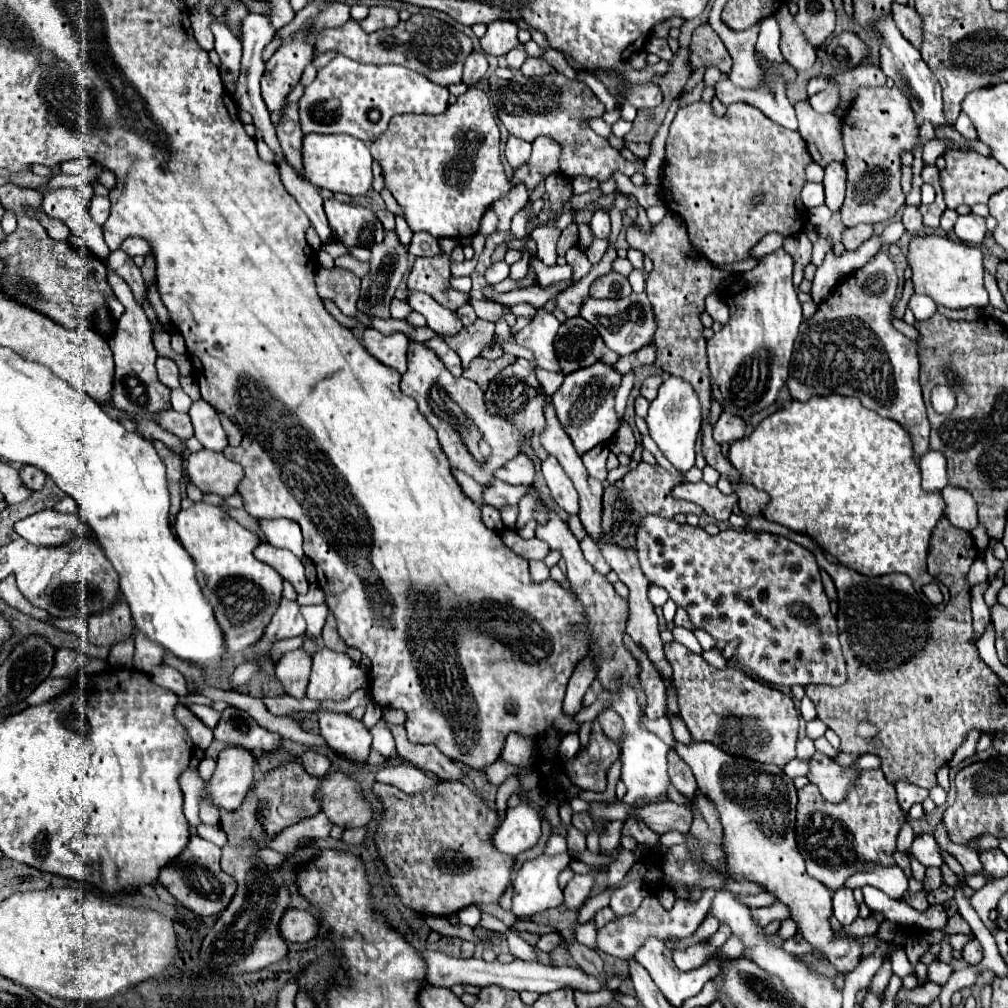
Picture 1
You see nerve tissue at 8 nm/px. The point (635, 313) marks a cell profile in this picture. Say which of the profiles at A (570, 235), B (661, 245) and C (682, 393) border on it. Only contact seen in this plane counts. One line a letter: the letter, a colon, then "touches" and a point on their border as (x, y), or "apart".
A: apart
B: touches (652, 313)
C: apart

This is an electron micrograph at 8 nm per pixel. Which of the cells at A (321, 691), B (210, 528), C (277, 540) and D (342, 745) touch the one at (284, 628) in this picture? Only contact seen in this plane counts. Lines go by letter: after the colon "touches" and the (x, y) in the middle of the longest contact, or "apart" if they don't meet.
A: apart
B: touches (268, 624)
C: apart
D: apart

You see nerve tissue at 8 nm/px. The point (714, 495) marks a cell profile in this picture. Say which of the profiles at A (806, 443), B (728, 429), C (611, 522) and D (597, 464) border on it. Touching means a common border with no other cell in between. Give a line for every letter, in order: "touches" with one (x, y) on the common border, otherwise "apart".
A: apart
B: apart
C: touches (686, 500)
D: apart

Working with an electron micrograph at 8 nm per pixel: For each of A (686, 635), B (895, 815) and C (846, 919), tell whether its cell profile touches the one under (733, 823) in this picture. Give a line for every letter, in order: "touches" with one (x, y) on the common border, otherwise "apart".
A: apart
B: touches (801, 853)
C: touches (832, 902)

